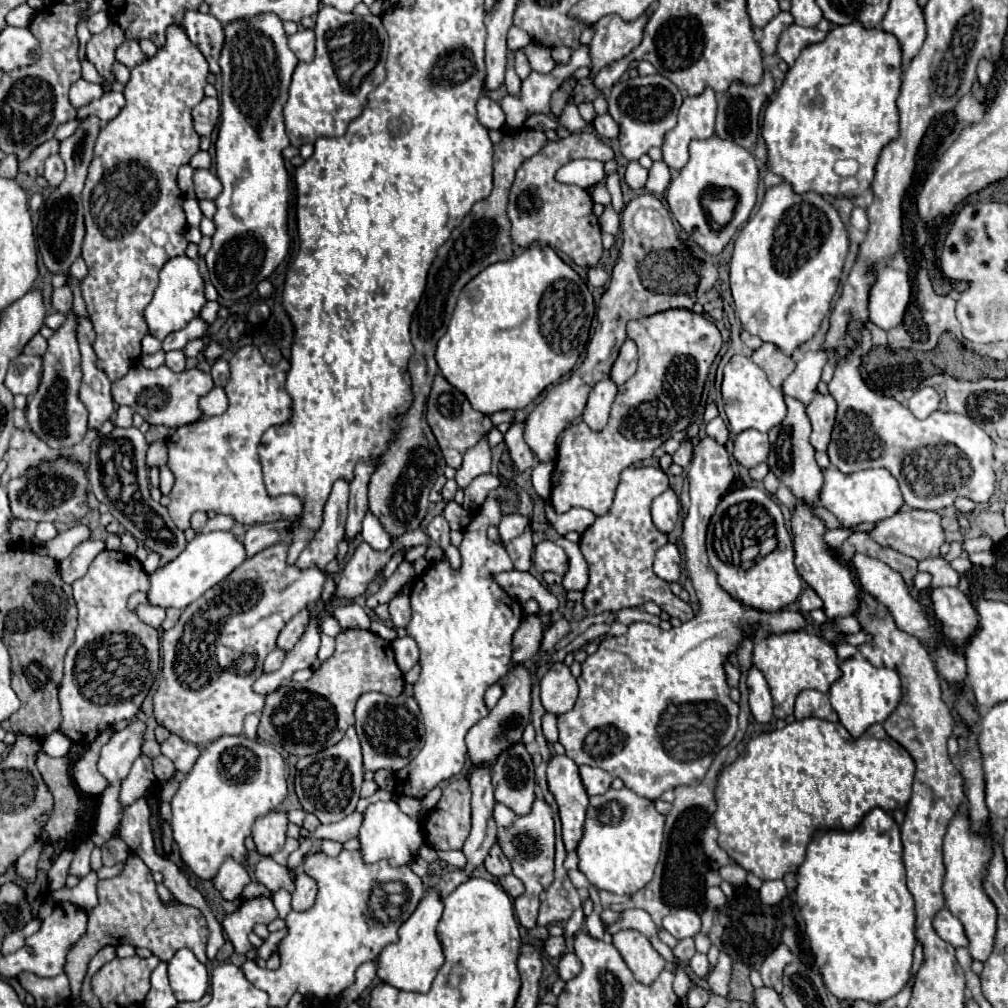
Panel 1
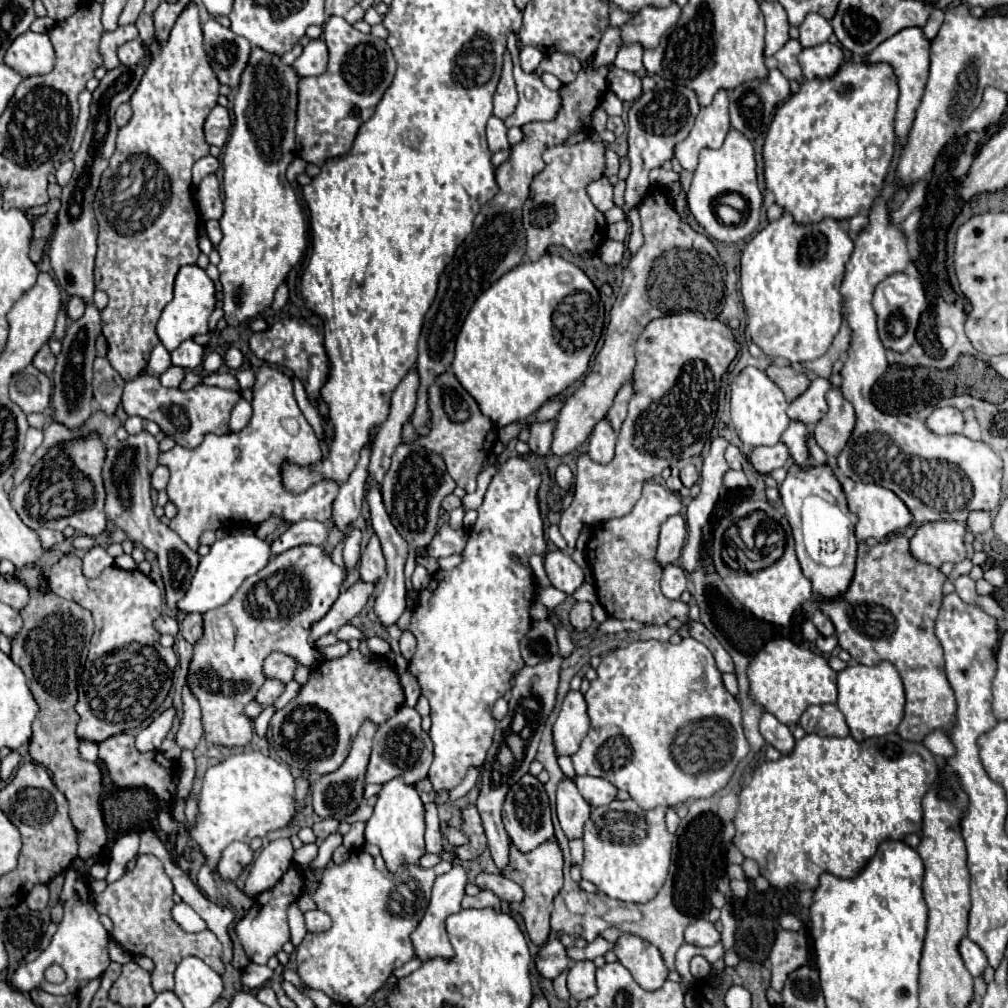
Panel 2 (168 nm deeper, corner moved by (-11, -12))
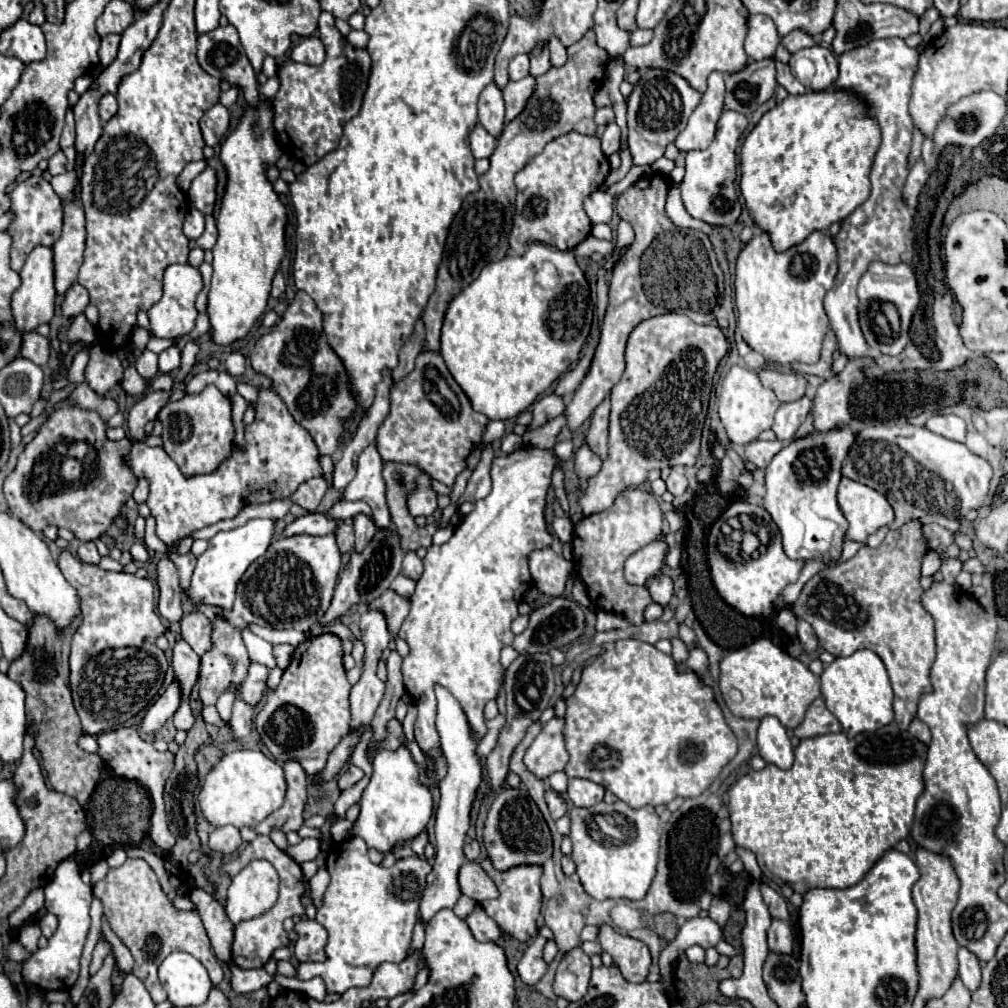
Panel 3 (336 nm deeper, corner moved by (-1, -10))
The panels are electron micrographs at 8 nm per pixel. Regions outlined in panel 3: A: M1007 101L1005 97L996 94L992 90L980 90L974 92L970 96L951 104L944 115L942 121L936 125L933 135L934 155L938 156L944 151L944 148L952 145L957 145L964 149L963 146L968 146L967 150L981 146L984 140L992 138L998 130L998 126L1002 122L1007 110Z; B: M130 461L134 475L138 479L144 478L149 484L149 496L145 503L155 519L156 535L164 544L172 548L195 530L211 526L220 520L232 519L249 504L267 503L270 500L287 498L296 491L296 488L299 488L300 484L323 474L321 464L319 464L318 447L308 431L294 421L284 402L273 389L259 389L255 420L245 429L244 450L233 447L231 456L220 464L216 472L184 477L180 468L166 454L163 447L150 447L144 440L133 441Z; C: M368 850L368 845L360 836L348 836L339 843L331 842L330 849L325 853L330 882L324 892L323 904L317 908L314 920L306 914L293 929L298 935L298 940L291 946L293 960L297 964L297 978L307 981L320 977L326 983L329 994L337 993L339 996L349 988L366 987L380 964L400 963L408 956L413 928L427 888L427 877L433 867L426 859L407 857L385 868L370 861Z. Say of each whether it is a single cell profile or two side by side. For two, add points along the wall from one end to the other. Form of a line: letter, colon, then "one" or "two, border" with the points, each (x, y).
A: one
B: one
C: two, border (314, 919), (327, 934), (324, 946), (326, 958), (323, 961), (297, 964)

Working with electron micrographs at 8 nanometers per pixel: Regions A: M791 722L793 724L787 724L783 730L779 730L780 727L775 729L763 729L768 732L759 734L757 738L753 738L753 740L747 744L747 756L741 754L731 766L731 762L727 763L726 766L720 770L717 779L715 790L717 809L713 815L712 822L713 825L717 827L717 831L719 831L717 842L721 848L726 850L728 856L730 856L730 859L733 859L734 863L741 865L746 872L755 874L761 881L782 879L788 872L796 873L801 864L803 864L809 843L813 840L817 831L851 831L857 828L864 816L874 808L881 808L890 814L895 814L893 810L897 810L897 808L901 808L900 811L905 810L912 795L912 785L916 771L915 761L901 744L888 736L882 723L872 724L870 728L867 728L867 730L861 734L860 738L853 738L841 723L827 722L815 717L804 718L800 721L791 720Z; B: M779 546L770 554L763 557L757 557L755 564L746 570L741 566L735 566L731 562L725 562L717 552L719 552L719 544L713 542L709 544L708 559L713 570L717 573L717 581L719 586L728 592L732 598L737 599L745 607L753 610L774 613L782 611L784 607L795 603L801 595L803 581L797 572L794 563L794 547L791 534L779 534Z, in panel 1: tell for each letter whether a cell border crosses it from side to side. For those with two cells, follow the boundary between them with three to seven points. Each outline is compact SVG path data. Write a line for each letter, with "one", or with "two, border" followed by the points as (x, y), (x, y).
A: one
B: one

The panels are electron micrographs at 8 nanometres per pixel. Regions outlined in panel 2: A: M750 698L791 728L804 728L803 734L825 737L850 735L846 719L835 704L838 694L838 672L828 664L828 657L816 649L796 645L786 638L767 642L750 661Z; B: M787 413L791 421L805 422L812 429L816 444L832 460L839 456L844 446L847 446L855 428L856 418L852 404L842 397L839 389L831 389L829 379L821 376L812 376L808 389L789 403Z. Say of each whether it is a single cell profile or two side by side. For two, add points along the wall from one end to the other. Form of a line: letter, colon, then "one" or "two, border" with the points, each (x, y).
A: two, border (834, 704), (821, 703), (810, 705), (799, 717), (798, 726)
B: two, border (830, 388), (825, 394), (827, 409), (812, 426), (812, 429)

